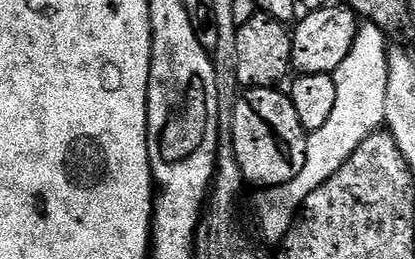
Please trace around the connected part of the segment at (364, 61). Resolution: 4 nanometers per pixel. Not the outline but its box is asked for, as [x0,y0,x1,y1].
[259,22,388,243]

